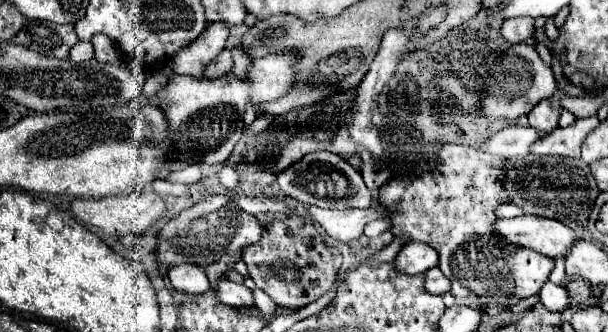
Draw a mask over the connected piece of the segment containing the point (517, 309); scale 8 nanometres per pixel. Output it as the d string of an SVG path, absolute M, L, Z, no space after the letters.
M534 295L530 296L529 298L526 298L525 300L519 301L516 305L508 309L508 313L513 316L521 316L524 314L524 312L530 308L533 307L536 303L539 302L539 296Z

